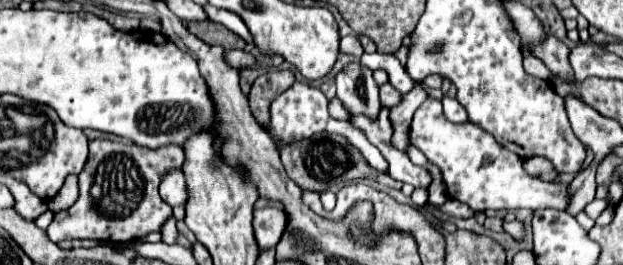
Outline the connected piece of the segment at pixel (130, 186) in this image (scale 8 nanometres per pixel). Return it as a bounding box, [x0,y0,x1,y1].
[46,139,184,243]

